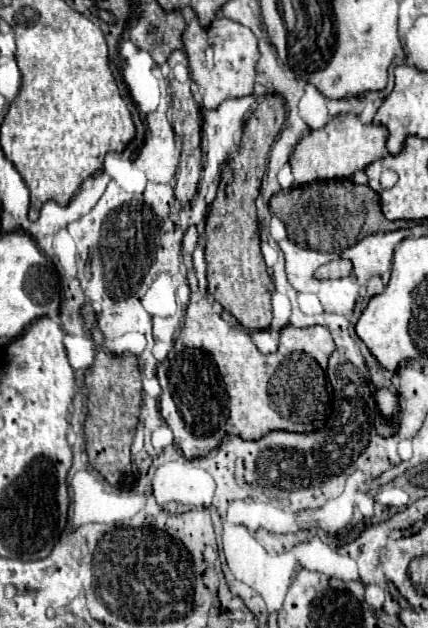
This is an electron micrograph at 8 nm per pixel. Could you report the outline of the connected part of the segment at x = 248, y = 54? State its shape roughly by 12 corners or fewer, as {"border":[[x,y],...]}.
{"border":[[193,17],[183,31],[205,109],[253,93],[257,37]]}

